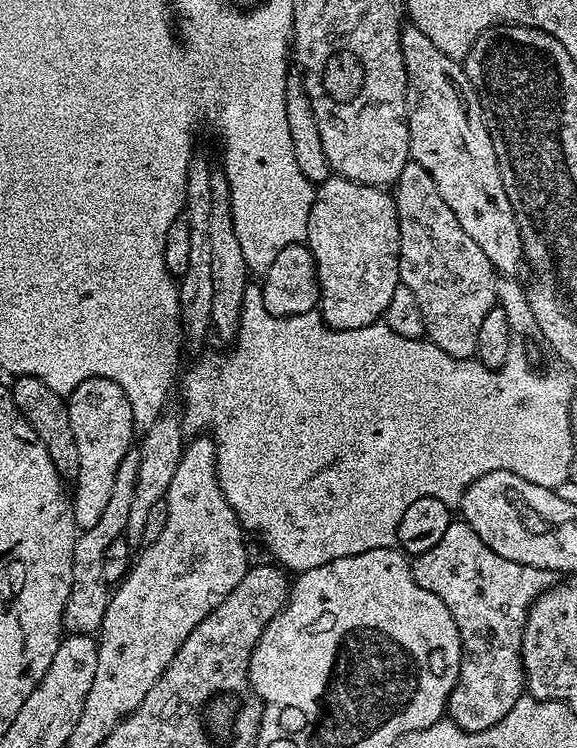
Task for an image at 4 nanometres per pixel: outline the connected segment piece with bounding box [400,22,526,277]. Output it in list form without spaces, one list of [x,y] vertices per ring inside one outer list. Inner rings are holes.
[[[414,22],[401,27],[402,62],[406,70],[408,83],[408,155],[434,182],[438,194],[442,194],[442,202],[454,210],[454,218],[462,225],[462,230],[478,242],[478,247],[486,258],[490,258],[493,269],[501,277],[516,276],[525,267],[522,234],[518,230],[518,222],[514,210],[510,206],[510,198],[506,198],[506,186],[502,186],[502,174],[498,170],[498,158],[494,154],[494,142],[490,138],[488,121],[484,119],[484,111],[480,105],[480,93],[468,81],[461,61],[451,60],[438,46],[434,46],[432,38],[424,29]]]

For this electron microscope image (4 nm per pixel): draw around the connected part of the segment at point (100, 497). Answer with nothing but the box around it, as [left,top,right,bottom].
[66,378,136,531]

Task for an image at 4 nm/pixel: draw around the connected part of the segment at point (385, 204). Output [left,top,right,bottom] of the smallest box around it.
[308,174,400,330]

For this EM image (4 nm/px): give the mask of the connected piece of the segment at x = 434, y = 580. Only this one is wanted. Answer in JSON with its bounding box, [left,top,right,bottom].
[411,522,554,732]

